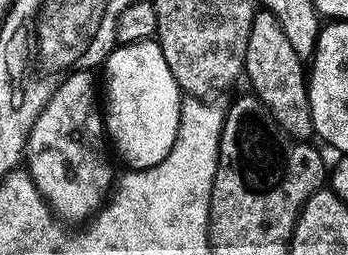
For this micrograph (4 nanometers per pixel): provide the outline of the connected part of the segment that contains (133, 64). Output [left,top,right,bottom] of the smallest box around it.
[105,41,185,171]

